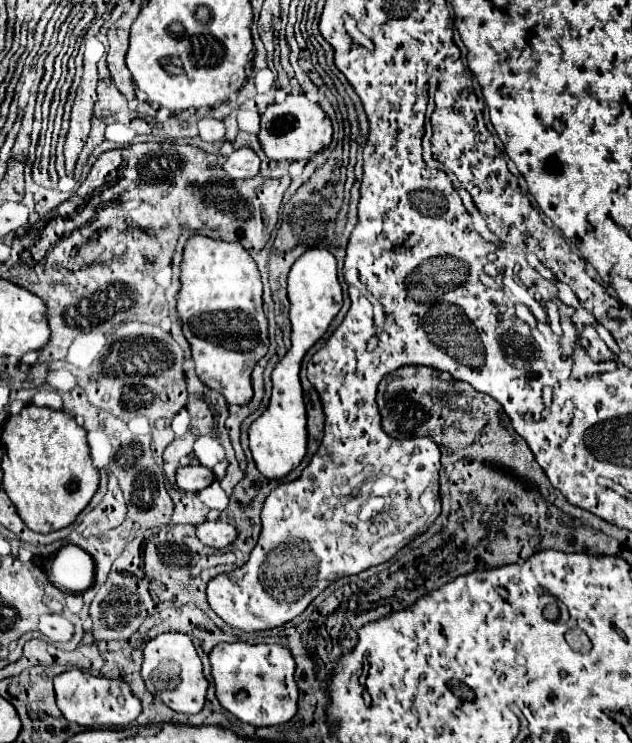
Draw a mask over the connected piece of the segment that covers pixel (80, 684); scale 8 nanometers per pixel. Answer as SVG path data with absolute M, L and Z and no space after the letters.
M72 669L56 675L54 689L56 689L56 703L62 715L70 723L78 723L82 727L102 727L102 725L124 727L136 721L136 717L142 713L142 701L132 693L128 683L94 677L80 669Z

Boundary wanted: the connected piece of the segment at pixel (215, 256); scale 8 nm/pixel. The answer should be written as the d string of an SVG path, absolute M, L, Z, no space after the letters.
M192 235L184 249L182 275L178 293L178 315L182 319L184 335L192 347L196 373L204 385L218 391L228 405L248 405L254 397L252 369L268 353L268 319L262 309L262 281L258 267L250 253L240 243L210 239L206 235Z

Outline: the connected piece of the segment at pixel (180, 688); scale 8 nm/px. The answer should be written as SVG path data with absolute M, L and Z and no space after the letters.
M162 633L150 639L144 647L142 675L144 675L146 689L158 695L176 713L200 713L202 711L206 691L208 691L208 681L202 675L202 661L190 637L182 633Z

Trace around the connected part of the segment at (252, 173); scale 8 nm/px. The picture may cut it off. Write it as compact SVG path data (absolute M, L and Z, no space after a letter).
M242 147L242 149L234 151L234 153L226 159L224 171L226 171L232 179L256 177L256 175L260 173L260 159L258 159L258 155L256 155L250 147Z

